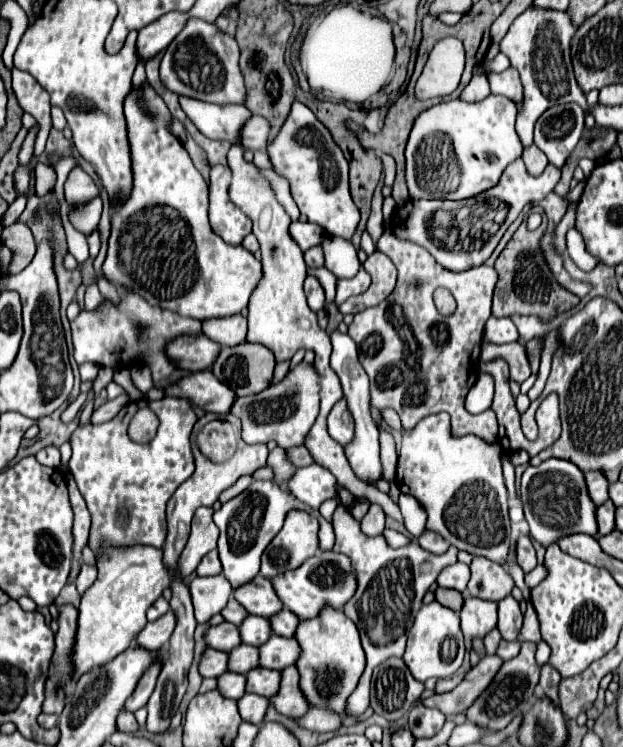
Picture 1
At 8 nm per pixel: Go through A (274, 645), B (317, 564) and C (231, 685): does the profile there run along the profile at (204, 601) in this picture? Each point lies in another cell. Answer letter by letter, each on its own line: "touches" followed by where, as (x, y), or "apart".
A: apart
B: apart
C: apart

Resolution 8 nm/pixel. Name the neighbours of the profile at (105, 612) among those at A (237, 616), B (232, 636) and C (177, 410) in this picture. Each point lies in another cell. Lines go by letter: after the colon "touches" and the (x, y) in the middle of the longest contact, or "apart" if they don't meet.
A: apart
B: apart
C: touches (129, 546)

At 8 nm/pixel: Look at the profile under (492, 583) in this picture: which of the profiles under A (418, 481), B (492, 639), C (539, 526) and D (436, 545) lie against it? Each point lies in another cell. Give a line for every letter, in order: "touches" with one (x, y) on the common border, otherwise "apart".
A: touches (489, 559)
B: apart
C: apart
D: apart

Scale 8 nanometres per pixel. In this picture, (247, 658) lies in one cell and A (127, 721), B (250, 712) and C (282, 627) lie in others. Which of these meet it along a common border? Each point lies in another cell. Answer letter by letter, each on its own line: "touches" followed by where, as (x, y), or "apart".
A: apart
B: apart
C: apart

